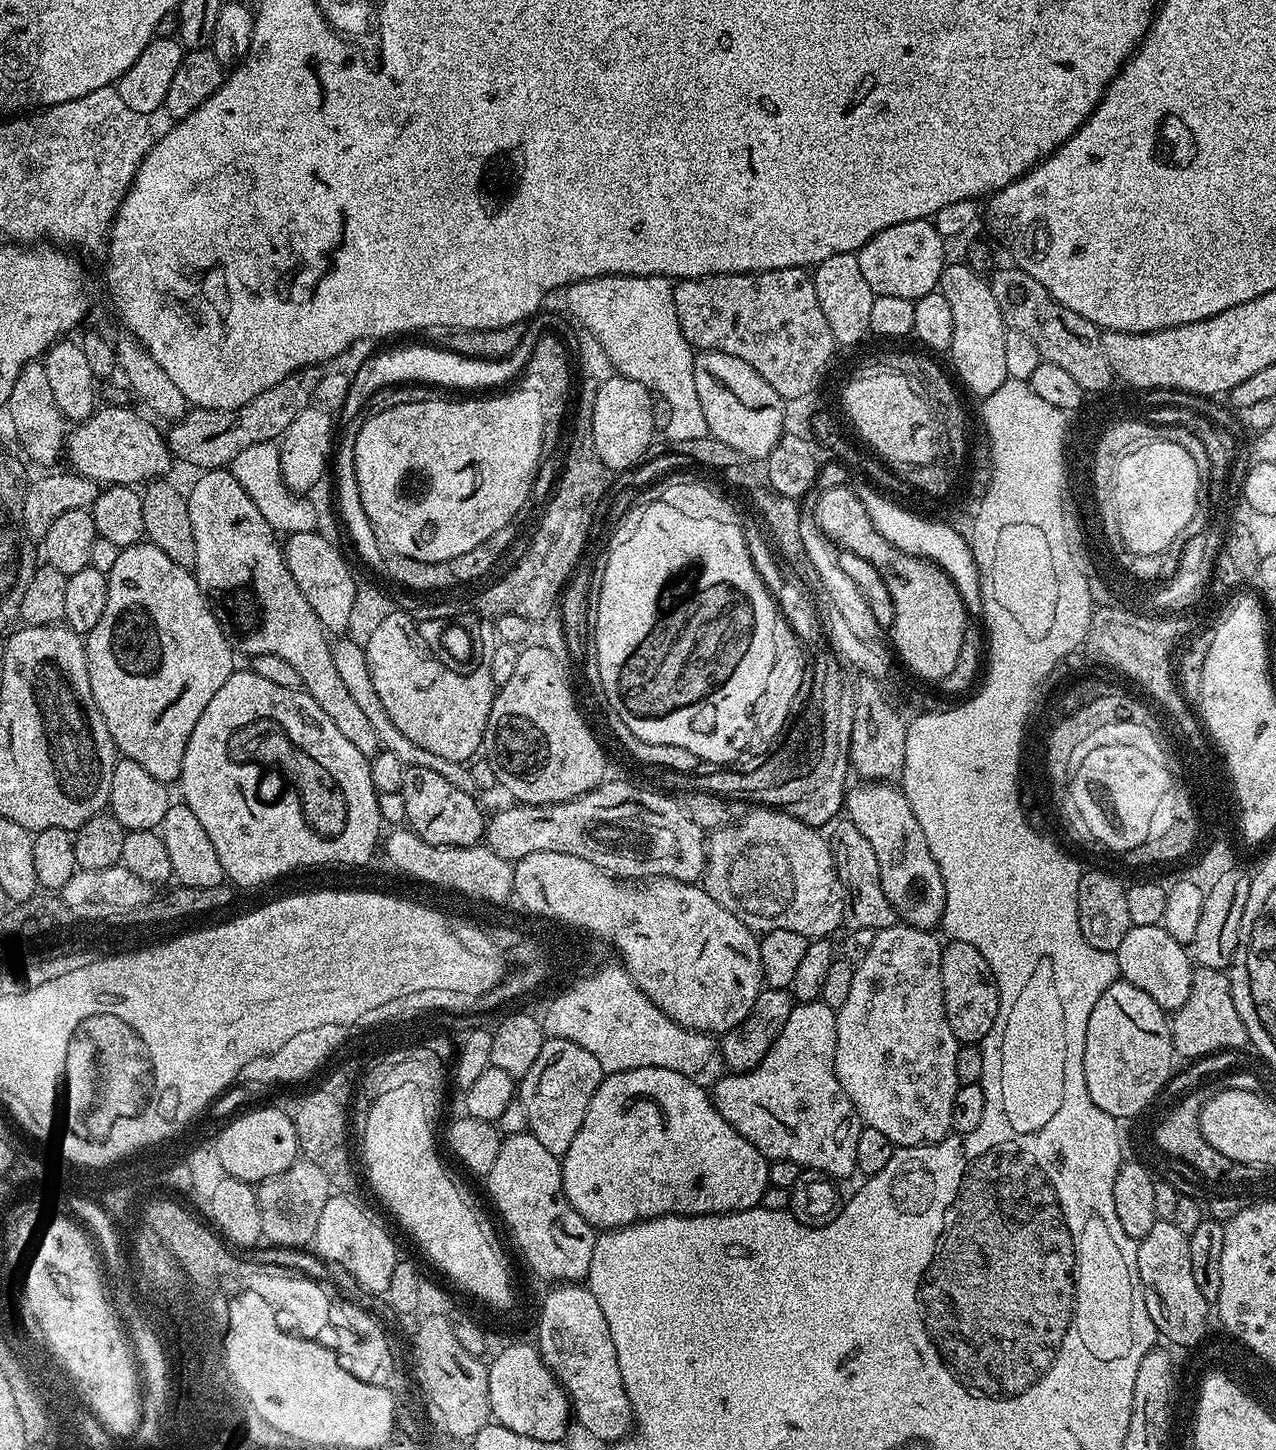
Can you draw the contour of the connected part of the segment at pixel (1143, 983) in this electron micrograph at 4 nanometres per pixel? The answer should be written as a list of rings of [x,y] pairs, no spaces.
[[[1160,924],[1132,927],[1126,938],[1122,938],[1122,946],[1118,946],[1115,954],[1121,977],[1138,986],[1138,990],[1146,990],[1165,1013],[1175,1012],[1186,1002],[1192,989],[1194,960],[1189,949],[1174,942]]]

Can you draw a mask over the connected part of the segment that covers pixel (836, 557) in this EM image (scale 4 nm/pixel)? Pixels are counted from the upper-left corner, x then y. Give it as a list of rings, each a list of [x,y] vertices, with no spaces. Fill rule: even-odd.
[[[817,486],[806,490],[806,494],[800,497],[798,501],[800,508],[808,508],[808,516],[800,516],[798,529],[800,548],[804,551],[804,556],[808,559],[813,570],[816,571],[816,576],[820,579],[825,594],[829,596],[830,604],[839,607],[840,611],[847,617],[851,628],[855,629],[855,632],[859,633],[860,637],[867,637],[867,640],[885,639],[885,629],[880,629],[880,620],[876,617],[875,610],[868,605],[863,590],[856,585],[855,578],[840,565],[841,549],[837,548],[832,539],[822,530],[822,526],[818,526],[816,511],[818,510],[818,498],[822,498],[823,493],[824,489]],[[805,496],[812,496],[812,504],[808,504],[808,499]]]

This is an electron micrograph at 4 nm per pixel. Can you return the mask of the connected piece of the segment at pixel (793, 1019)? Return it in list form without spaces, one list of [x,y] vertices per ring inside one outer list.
[[[821,999],[809,1004],[797,1003],[760,1065],[748,1072],[724,1074],[710,1088],[710,1095],[718,1114],[722,1114],[722,1118],[726,1118],[726,1122],[730,1122],[730,1126],[734,1126],[734,1130],[738,1130],[738,1134],[742,1134],[742,1138],[746,1138],[746,1142],[753,1144],[770,1162],[798,1162],[801,1169],[841,1178],[856,1172],[858,1134],[862,1121],[836,1077],[836,1014],[837,1009]]]

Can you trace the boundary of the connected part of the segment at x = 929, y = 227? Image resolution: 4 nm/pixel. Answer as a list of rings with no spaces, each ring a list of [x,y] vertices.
[[[931,219],[898,222],[870,238],[856,253],[858,266],[870,290],[878,296],[894,294],[894,298],[906,298],[913,302],[926,294],[937,291],[940,275],[946,263],[945,237],[938,234]]]

